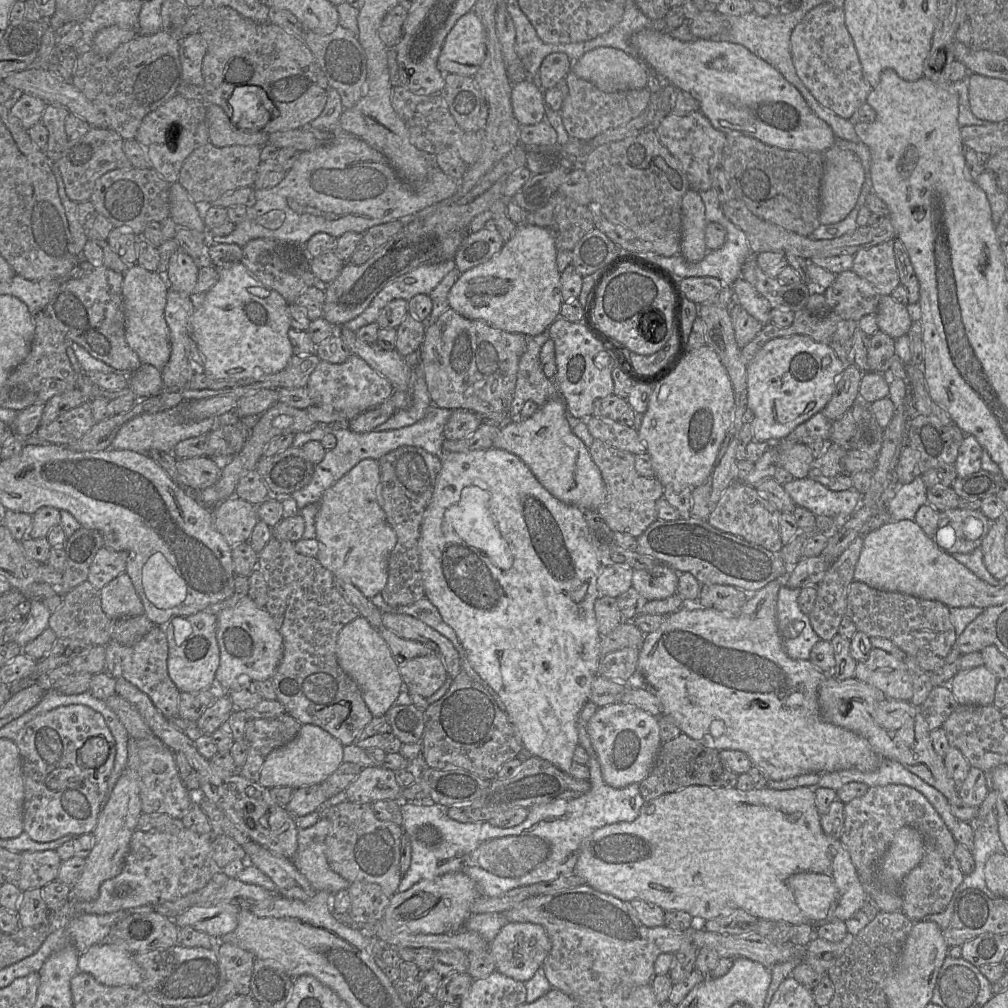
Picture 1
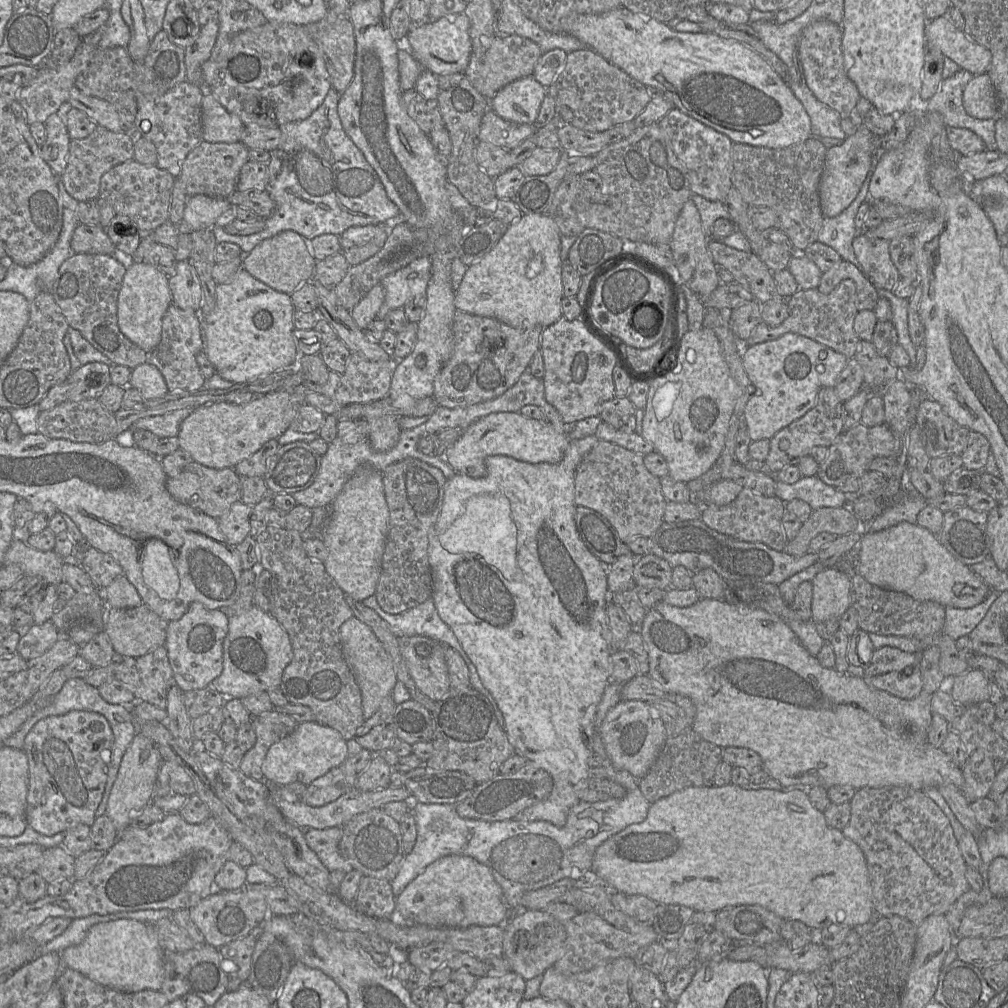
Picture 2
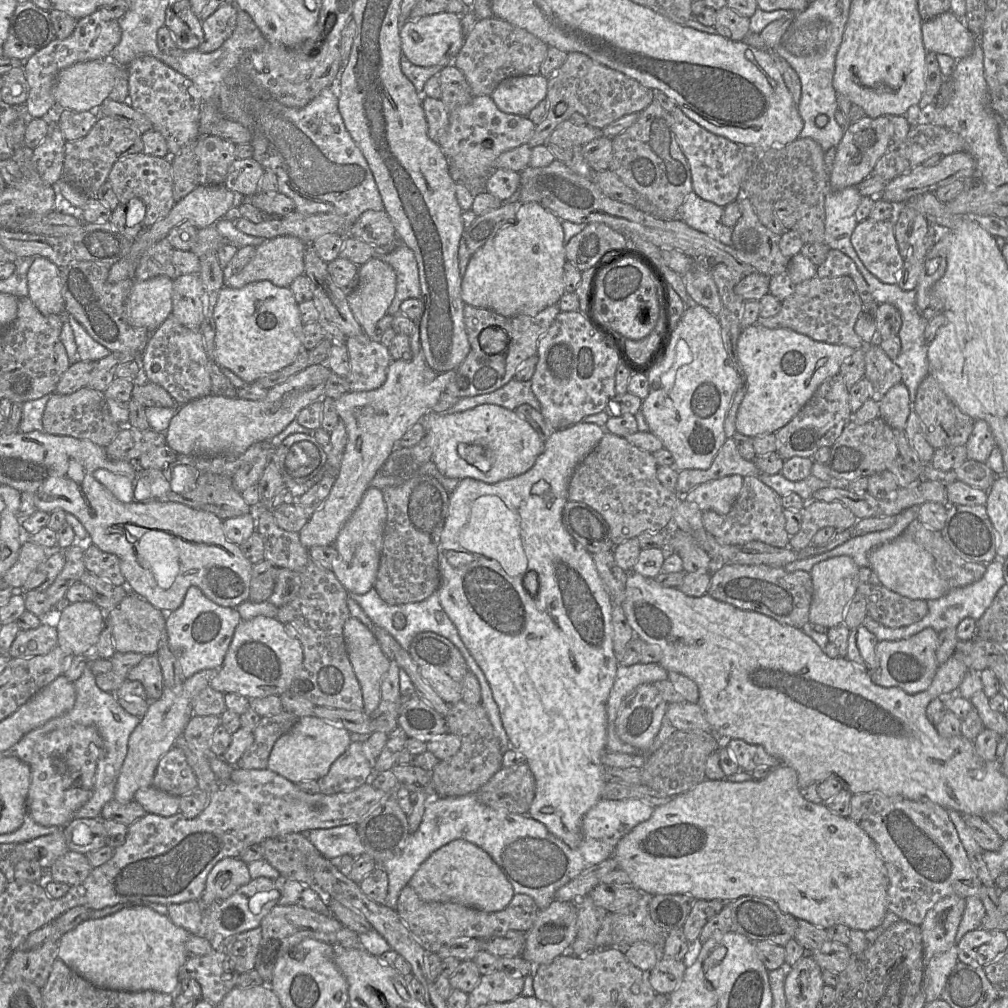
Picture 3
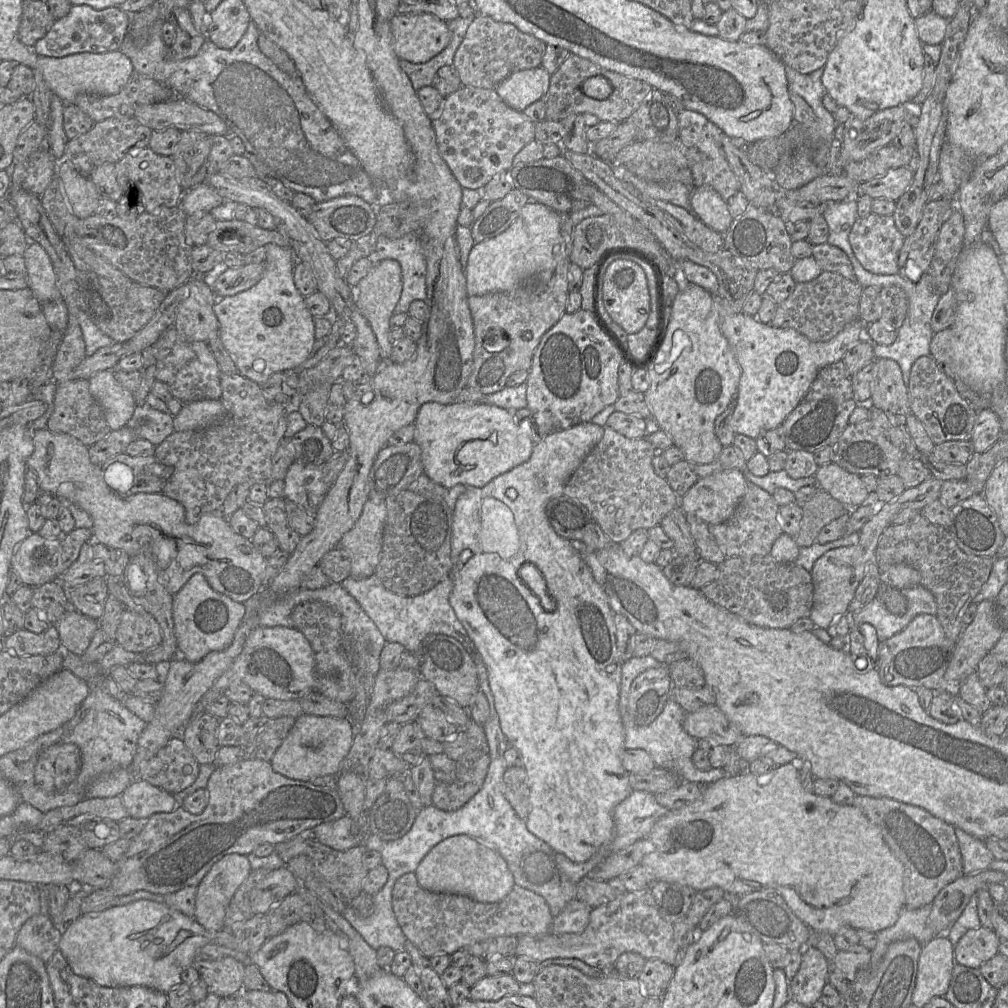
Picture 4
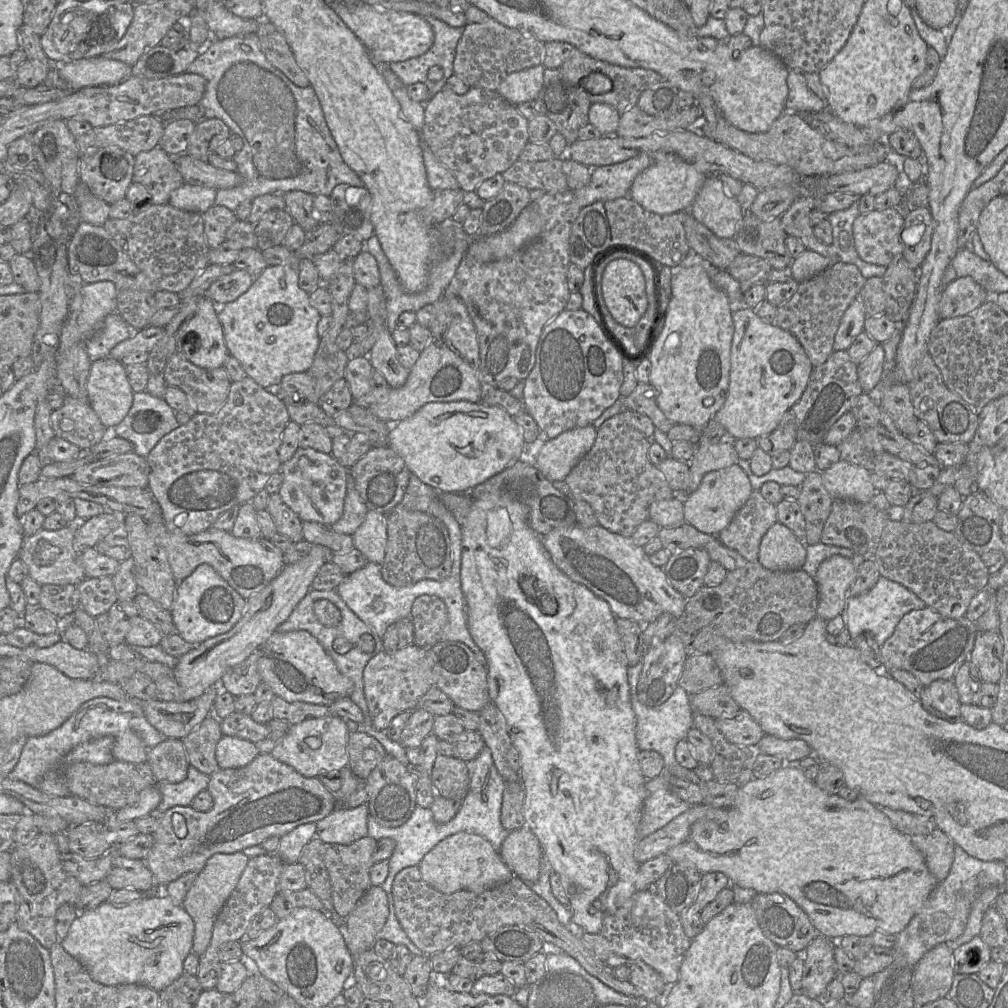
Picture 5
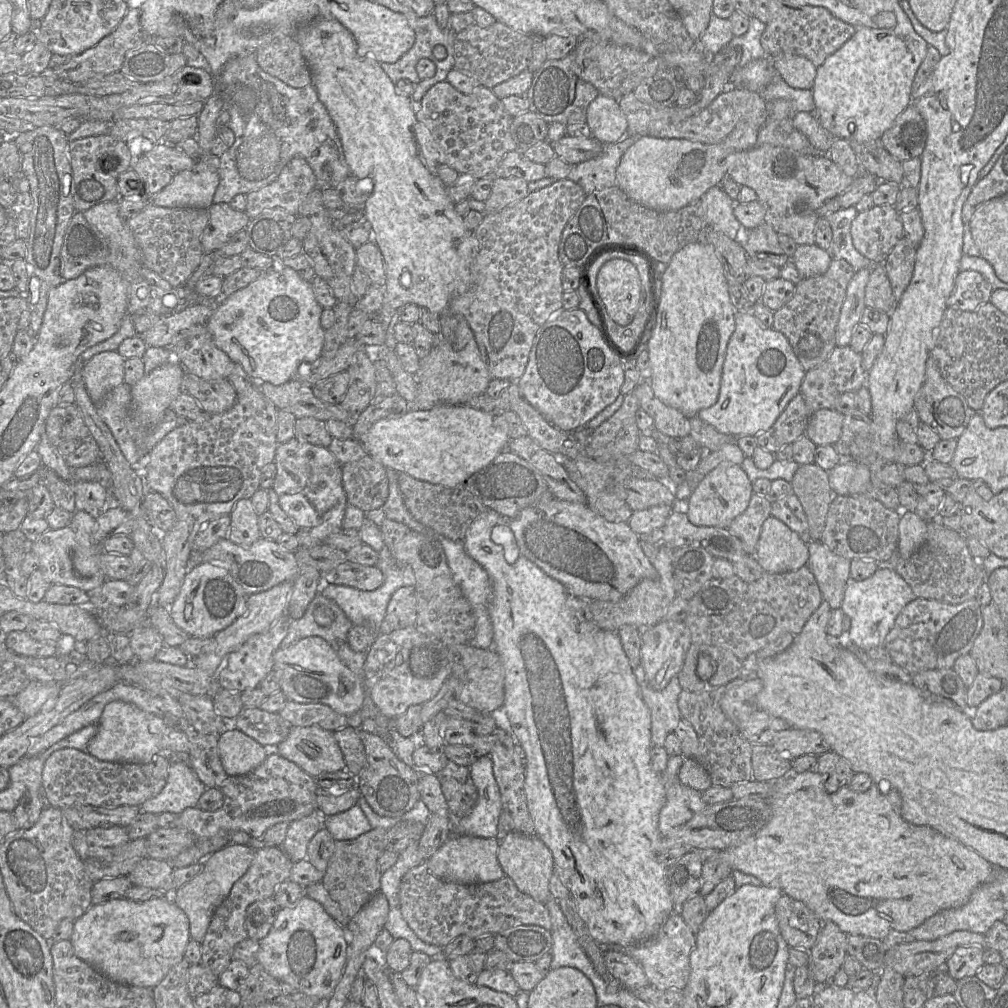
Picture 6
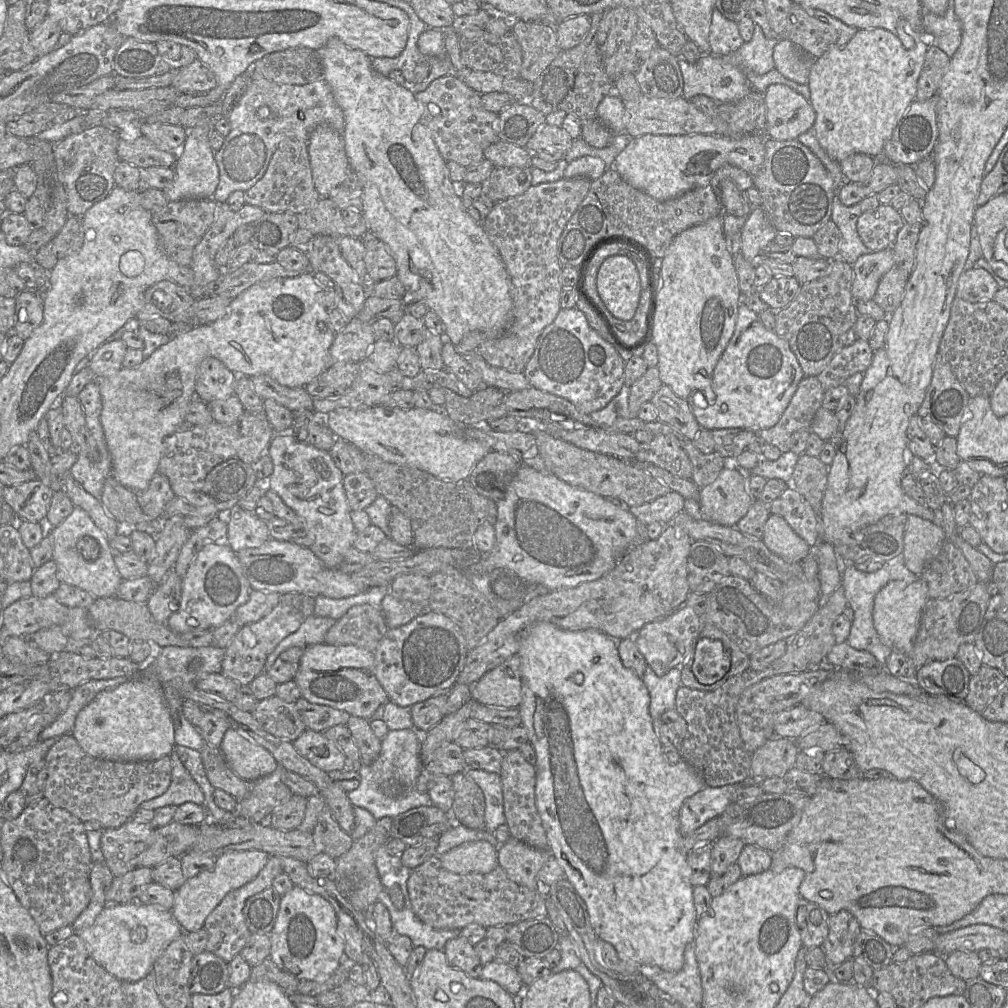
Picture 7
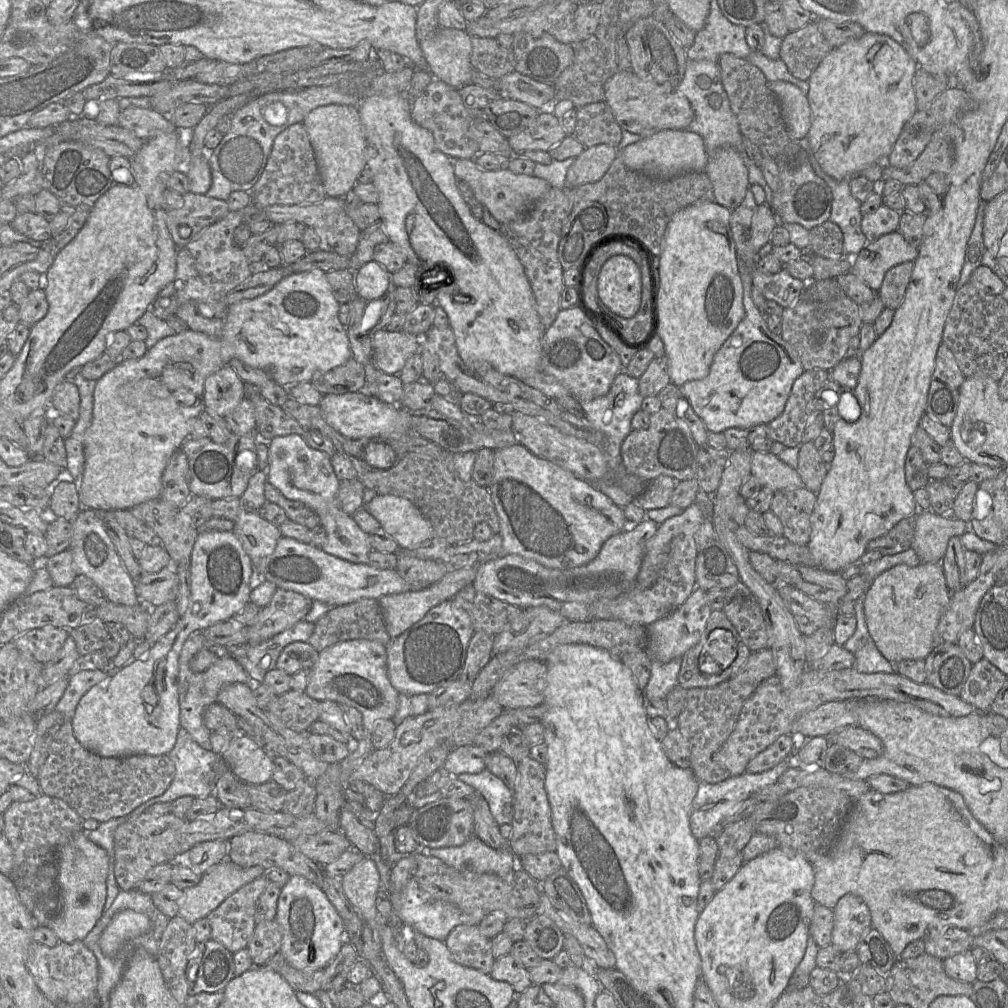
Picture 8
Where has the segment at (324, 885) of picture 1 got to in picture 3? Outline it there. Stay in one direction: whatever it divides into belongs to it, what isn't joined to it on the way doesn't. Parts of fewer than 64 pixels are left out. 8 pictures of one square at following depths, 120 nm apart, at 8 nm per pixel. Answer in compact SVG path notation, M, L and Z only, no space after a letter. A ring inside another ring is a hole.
M353 824L329 829L313 829L308 839L329 860L343 855L357 858L365 853L357 827Z

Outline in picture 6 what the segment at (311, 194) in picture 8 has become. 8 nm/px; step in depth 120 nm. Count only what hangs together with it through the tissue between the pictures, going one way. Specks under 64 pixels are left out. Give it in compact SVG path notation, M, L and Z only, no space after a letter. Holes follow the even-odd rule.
M299 156L292 158L275 181L246 195L246 214L250 219L263 211L281 208L297 217L298 210L311 191L316 177L308 162Z

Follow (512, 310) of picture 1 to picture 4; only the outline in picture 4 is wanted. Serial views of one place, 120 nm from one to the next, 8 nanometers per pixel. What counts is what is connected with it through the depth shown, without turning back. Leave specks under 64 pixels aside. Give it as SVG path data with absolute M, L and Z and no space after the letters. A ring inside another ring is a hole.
M529 199L508 229L471 249L465 270L467 295L512 291L532 279L549 280L563 258L560 214Z

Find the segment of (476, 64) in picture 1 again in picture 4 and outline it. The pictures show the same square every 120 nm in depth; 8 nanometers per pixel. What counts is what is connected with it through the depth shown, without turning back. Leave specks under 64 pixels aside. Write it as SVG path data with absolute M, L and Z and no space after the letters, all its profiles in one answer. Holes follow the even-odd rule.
M430 13L396 14L391 19L391 32L397 57L414 64L431 60L451 40L448 22Z

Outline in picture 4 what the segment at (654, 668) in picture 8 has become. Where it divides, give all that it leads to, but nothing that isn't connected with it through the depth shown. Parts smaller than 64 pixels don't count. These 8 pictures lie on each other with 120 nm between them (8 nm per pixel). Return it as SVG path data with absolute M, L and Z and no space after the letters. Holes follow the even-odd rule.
M670 696L662 712L651 724L639 726L633 721L633 726L624 726L624 747L645 750L657 767L674 772L682 781L707 785L727 778L728 775L722 768L703 771L694 766L692 756L698 748L698 741L684 730L685 715L686 712L683 708Z

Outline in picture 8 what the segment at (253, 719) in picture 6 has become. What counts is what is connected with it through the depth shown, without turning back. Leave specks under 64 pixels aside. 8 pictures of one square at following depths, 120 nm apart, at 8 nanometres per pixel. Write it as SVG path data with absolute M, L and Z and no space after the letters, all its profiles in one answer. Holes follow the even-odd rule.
M290 689L270 702L266 710L279 718L286 727L303 732L308 731L319 718L319 702L305 691Z

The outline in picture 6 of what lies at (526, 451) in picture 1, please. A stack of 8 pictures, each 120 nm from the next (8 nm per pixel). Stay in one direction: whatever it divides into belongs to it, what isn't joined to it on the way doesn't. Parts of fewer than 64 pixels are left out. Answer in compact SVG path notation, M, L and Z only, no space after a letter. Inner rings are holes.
M443 404L430 410L409 410L399 418L378 420L358 441L386 468L453 488L464 485L471 475L506 450L510 437L503 415L494 415L466 404Z

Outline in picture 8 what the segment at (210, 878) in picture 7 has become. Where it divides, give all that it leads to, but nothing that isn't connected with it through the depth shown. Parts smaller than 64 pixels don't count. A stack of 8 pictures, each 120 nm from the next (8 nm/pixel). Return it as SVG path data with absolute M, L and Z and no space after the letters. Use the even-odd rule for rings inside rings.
M229 858L224 859L210 867L198 884L183 889L178 915L194 924L239 888L265 874L261 866L242 867Z

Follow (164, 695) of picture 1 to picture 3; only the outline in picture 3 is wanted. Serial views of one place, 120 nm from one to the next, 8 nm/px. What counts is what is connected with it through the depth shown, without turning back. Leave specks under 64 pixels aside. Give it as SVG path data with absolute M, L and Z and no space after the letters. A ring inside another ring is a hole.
M156 654L144 656L140 663L128 672L127 679L142 683L148 701L158 700L163 694L163 674Z

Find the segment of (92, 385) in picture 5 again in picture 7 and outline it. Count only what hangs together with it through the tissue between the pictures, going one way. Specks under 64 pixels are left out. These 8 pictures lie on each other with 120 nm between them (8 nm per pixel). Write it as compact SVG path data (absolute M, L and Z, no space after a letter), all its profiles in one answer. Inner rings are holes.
M122 339L103 343L91 357L88 367L95 377L108 377L123 367L127 346Z

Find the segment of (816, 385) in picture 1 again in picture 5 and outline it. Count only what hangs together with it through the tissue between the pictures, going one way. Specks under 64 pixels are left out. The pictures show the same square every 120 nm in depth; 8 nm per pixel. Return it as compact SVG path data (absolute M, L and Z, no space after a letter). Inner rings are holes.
M860 293L849 305L841 318L834 337L833 351L847 351L855 338L864 331L866 317L864 303ZM743 308L732 312L732 320L734 332L728 394L723 406L715 413L714 419L735 439L757 439L775 430L785 412L800 399L814 367L802 345L791 332L763 321L753 309Z

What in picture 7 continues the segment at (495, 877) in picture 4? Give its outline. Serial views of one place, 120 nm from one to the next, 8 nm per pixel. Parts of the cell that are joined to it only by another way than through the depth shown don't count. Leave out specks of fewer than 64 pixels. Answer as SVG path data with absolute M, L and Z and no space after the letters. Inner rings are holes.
M487 841L462 843L440 855L441 865L456 874L490 873L498 866L498 849Z

